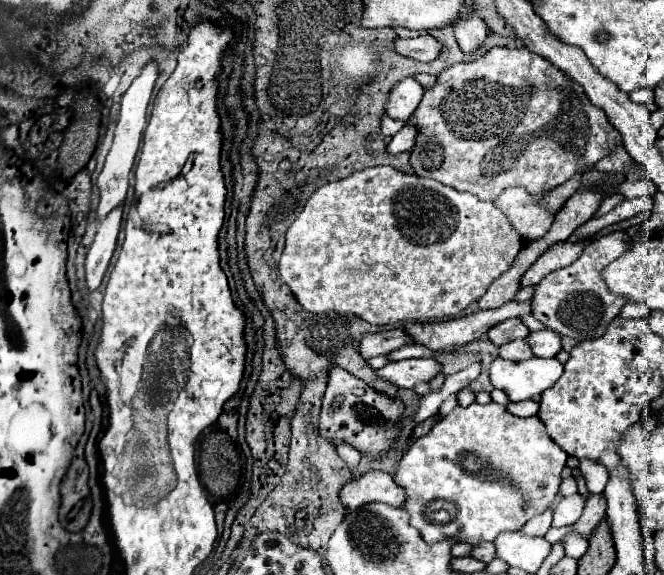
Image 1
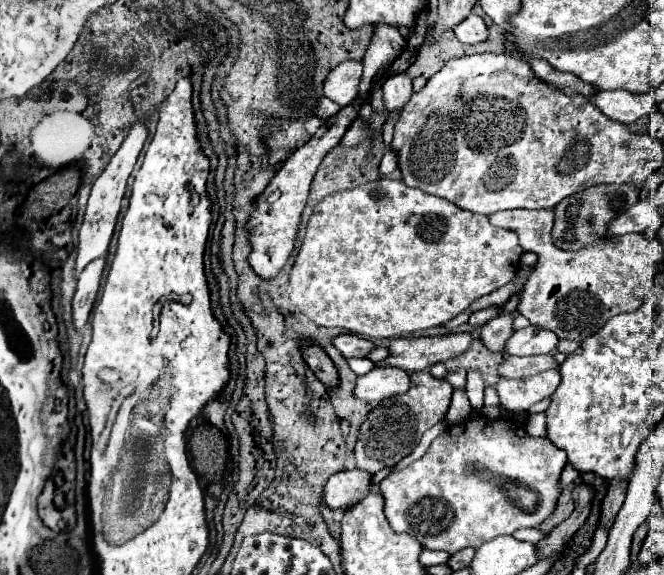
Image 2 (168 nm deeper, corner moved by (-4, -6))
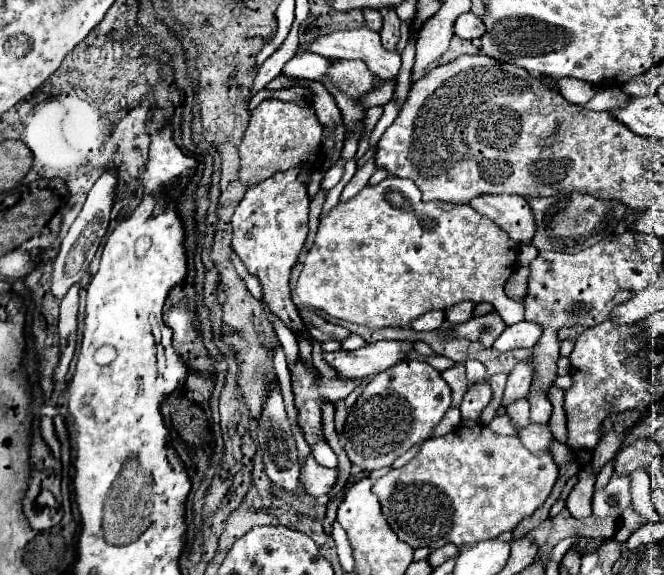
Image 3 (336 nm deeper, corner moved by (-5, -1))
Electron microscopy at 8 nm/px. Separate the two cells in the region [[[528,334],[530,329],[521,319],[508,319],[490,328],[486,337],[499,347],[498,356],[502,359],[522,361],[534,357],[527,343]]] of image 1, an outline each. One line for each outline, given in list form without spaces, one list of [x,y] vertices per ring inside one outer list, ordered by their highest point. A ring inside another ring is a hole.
[[[508,319],[490,328],[486,337],[499,347],[517,338],[527,338],[528,334],[530,329],[521,319]]]
[[[517,338],[499,346],[498,356],[505,360],[522,361],[533,358],[534,354],[531,352],[530,344],[527,343],[527,338]]]

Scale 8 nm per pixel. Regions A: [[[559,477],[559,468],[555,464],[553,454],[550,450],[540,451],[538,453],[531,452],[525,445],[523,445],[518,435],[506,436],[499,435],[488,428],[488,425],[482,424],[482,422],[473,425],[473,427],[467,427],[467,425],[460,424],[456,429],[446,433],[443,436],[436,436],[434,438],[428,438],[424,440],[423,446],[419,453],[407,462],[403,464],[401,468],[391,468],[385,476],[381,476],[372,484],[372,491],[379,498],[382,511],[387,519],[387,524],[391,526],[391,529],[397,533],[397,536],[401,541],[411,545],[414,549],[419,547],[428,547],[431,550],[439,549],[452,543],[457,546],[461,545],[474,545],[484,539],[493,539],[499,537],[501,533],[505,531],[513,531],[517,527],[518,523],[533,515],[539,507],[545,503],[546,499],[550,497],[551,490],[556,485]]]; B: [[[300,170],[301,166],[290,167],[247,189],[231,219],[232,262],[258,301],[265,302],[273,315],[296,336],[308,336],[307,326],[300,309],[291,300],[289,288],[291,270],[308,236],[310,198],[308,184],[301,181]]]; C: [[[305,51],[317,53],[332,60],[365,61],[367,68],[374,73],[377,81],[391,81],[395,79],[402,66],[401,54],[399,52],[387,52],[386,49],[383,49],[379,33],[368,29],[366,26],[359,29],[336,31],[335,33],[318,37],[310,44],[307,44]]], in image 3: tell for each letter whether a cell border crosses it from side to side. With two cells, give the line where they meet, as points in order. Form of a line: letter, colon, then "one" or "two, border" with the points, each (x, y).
A: one
B: two, border (234, 254), (259, 282), (262, 300)
C: one

